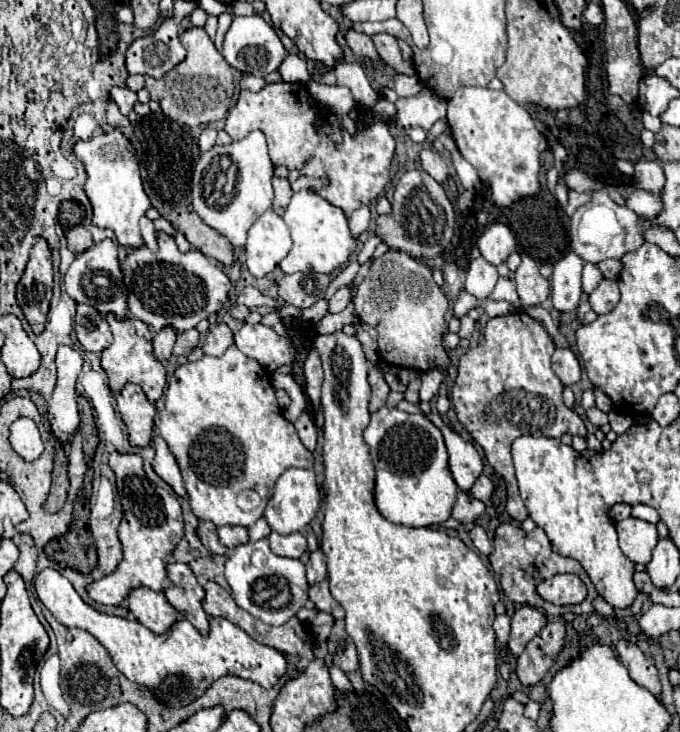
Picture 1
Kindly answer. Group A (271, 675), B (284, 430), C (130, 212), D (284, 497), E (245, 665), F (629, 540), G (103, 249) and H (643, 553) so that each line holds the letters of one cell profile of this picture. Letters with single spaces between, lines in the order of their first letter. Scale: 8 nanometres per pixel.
A E
B
C
D
F H
G

